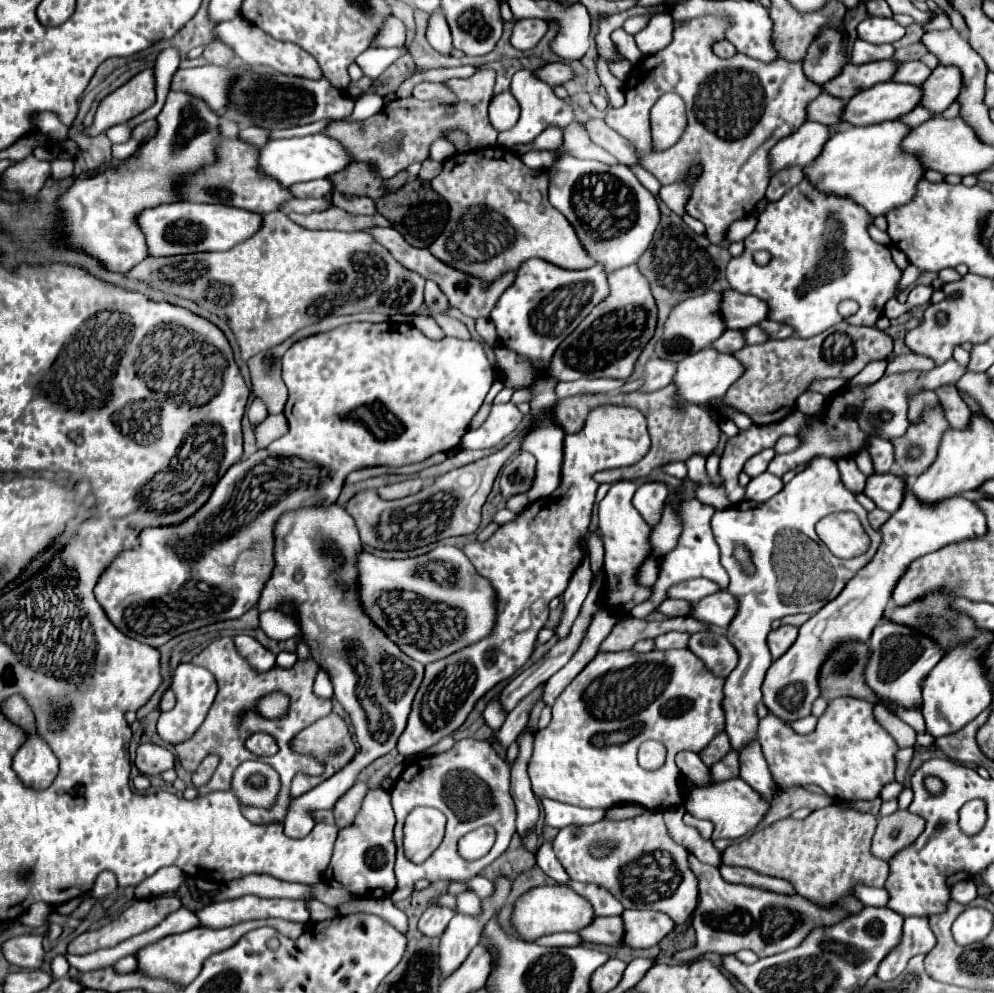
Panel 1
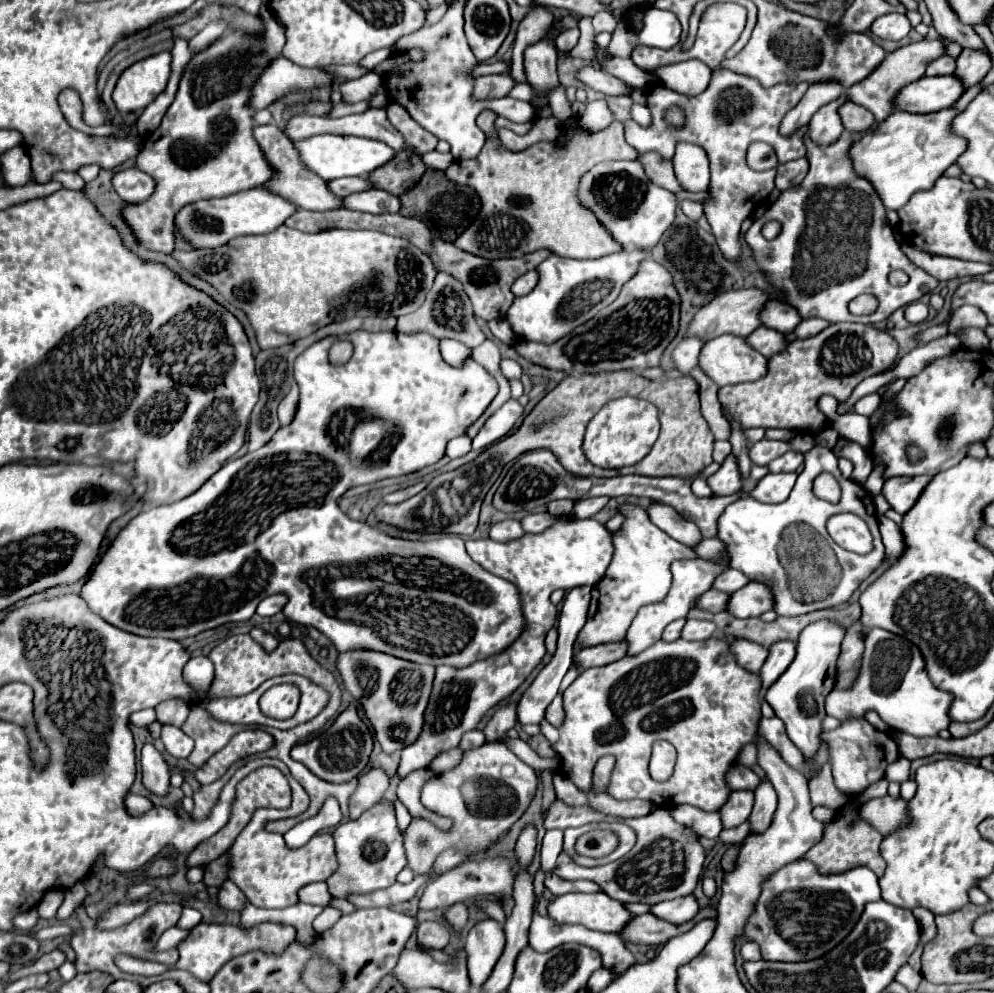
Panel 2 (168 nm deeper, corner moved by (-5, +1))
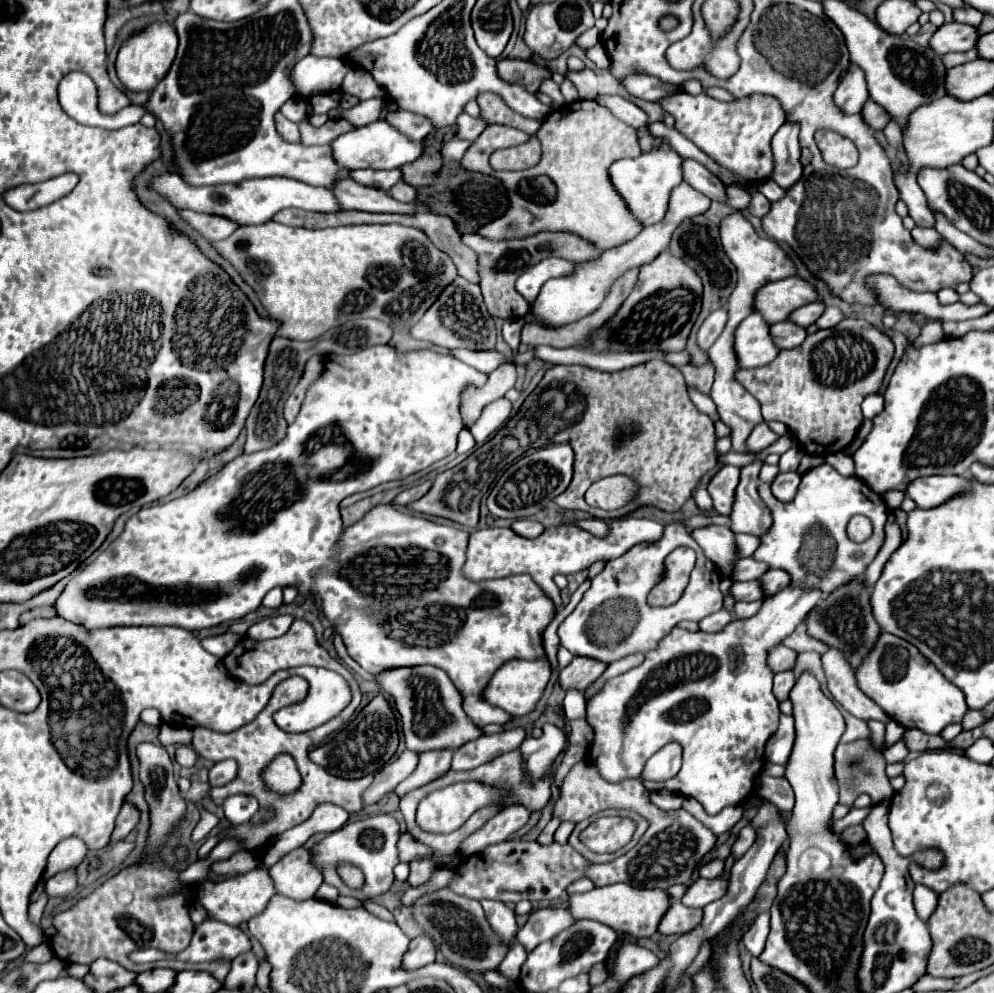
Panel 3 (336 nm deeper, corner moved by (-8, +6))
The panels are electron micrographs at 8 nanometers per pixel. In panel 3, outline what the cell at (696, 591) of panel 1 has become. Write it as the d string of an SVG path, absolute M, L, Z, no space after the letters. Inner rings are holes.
M751 557L747 559L739 559L739 563L735 563L735 571L731 573L733 581L753 581L759 579L769 567L765 563L759 563Z

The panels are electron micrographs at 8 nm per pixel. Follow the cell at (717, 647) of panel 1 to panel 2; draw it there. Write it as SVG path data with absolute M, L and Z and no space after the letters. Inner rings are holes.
M744 638L732 640L732 652L734 652L738 664L750 672L760 672L764 660L768 658L764 646L750 642L750 640L744 640Z

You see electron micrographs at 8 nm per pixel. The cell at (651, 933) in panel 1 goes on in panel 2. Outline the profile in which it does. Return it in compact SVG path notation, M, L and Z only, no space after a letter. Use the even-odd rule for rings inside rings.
M688 894L684 898L676 898L676 900L664 900L656 906L652 906L652 914L656 916L664 916L664 920L670 920L674 924L684 924L688 920L692 920L698 914L700 906L694 894Z

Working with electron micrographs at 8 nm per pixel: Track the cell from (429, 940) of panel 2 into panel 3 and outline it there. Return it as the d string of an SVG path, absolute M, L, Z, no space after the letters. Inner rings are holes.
M423 933L411 941L409 951L403 957L403 967L407 969L423 967L427 963L433 963L435 955L437 955L437 943L427 933Z

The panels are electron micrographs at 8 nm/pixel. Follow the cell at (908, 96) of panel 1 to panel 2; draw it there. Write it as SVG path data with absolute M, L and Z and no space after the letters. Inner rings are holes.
M934 76L920 78L896 96L896 108L906 112L938 112L942 108L954 106L964 94L964 84L956 76Z

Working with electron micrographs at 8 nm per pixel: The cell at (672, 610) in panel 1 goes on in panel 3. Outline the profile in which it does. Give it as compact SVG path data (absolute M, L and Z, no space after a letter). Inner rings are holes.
M759 581L731 583L729 595L731 595L735 601L757 601L757 599L763 599L763 593L761 593L761 587L759 587Z

